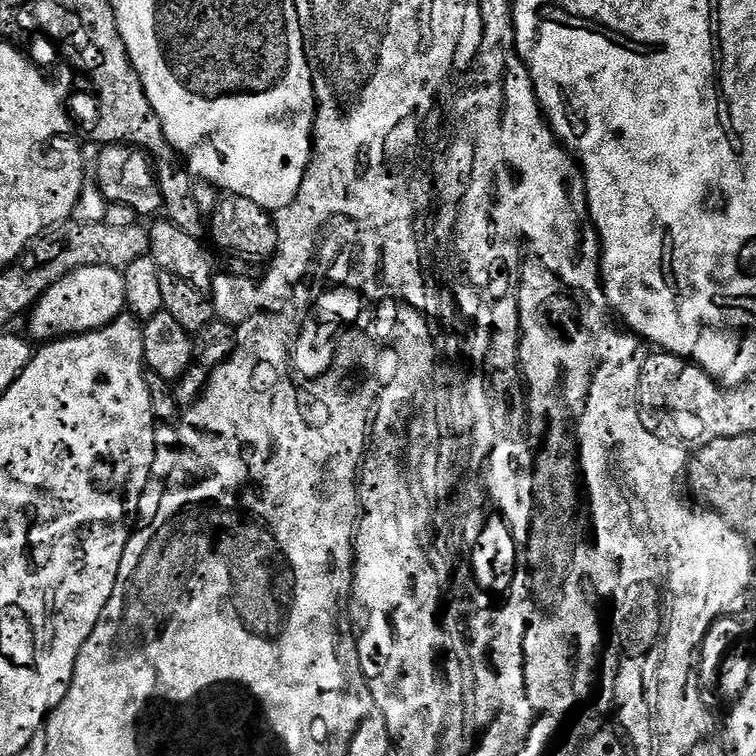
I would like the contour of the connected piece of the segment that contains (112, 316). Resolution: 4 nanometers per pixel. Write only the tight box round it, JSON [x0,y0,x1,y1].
[27,266,126,342]

